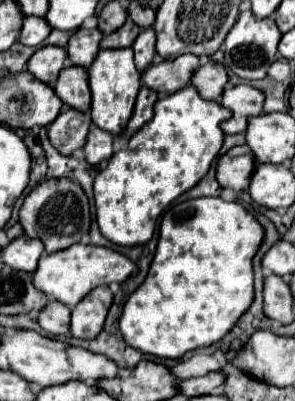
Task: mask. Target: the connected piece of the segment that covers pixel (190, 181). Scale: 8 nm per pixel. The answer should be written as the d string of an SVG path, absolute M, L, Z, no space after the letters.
M194 86L160 98L154 118L130 138L126 150L108 160L108 166L94 180L96 220L104 238L120 246L146 244L164 208L196 186L210 170L224 142L220 124L230 116L228 108L216 100L204 100Z

